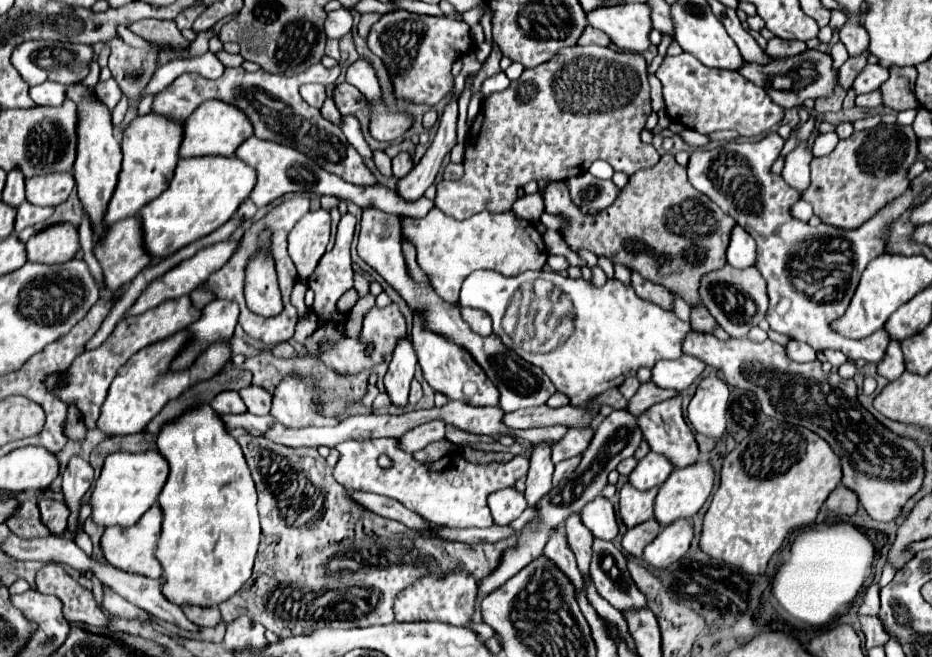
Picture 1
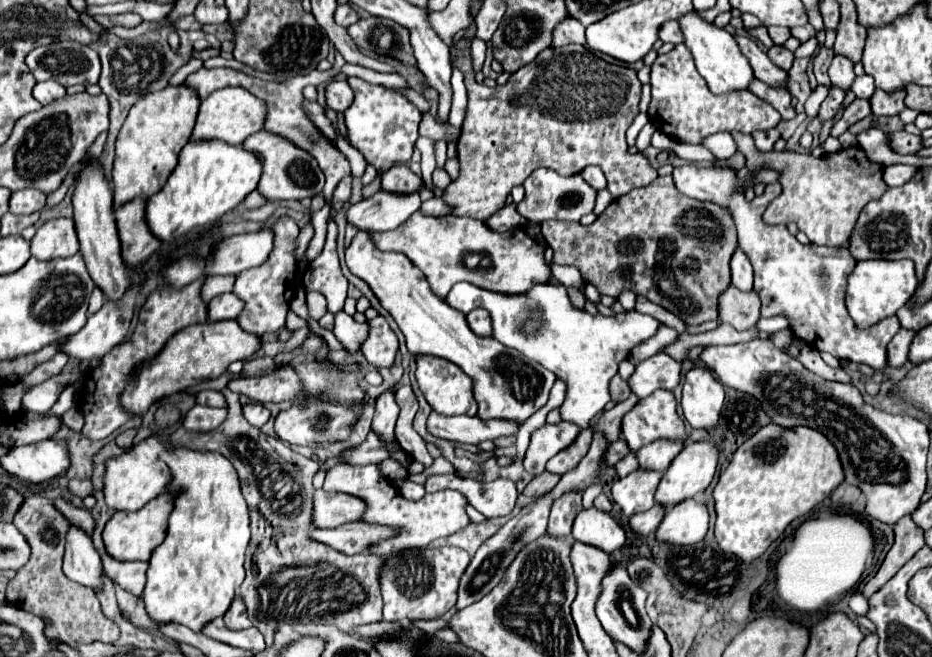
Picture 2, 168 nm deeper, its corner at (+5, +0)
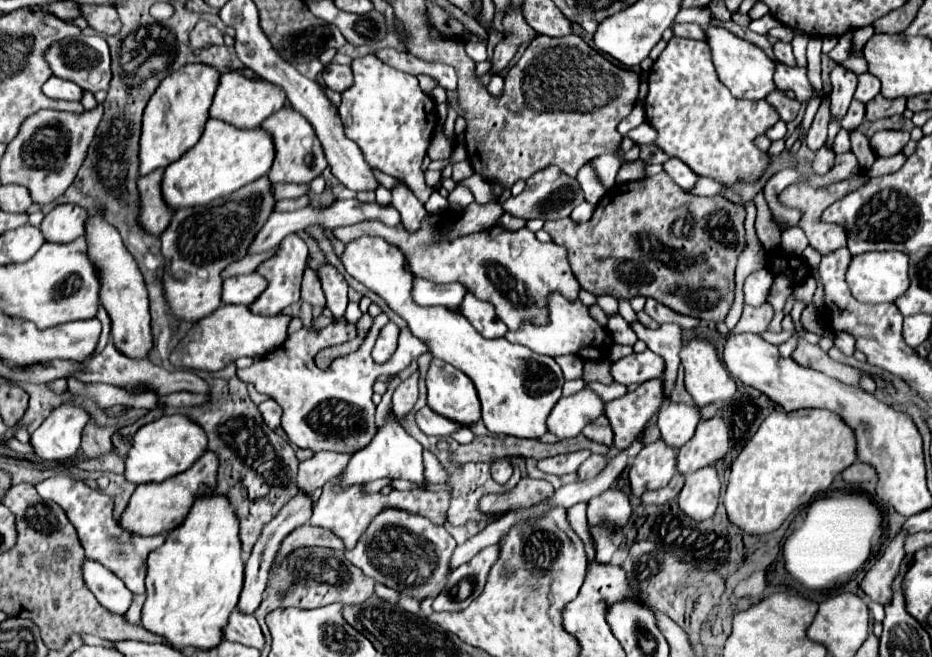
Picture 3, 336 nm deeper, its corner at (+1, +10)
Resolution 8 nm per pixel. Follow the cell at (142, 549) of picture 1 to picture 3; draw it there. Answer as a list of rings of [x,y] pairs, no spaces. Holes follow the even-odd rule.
[[[205,451],[195,461],[195,465],[191,469],[187,469],[187,471],[183,471],[171,479],[165,479],[163,483],[139,485],[133,491],[123,515],[119,517],[121,529],[125,529],[127,533],[141,535],[141,537],[163,535],[163,533],[175,529],[185,519],[185,515],[189,513],[189,507],[193,505],[201,485],[205,485],[207,489],[213,489],[217,485],[217,455],[211,451]]]

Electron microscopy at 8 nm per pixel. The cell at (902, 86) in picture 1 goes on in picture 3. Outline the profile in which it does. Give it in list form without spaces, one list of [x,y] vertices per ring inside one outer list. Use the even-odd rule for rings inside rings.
[[[881,93],[877,97],[873,97],[867,103],[867,113],[865,119],[867,121],[875,121],[881,117],[891,117],[891,115],[899,115],[905,111],[905,97],[897,97],[897,99],[885,99],[881,97]]]

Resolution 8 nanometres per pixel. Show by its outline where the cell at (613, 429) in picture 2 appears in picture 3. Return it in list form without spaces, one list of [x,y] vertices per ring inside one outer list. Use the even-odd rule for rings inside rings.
[[[599,415],[597,419],[593,419],[585,429],[583,429],[583,435],[593,439],[593,441],[599,441],[599,443],[605,443],[605,445],[613,445],[613,431],[611,431],[611,425],[607,421],[605,415]]]

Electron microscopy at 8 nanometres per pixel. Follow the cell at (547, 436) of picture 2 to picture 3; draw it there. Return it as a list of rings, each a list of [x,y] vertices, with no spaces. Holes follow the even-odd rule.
[[[589,389],[559,399],[553,411],[549,413],[547,429],[559,439],[577,437],[589,421],[593,421],[603,413],[603,405],[605,403]]]

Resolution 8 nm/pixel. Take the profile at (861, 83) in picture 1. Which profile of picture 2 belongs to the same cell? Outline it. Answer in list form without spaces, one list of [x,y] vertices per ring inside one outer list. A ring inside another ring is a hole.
[[[869,75],[857,77],[855,83],[853,83],[853,87],[851,87],[851,91],[853,91],[857,97],[861,97],[861,99],[871,99],[871,95],[873,95],[873,91],[875,91],[873,77],[869,77]]]

